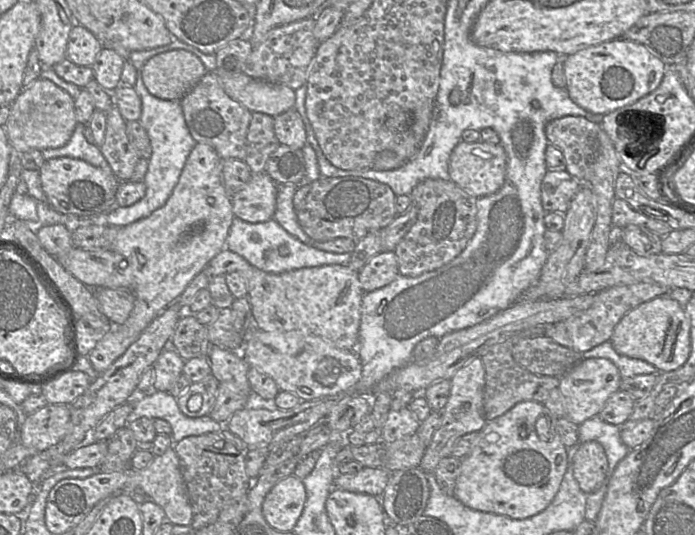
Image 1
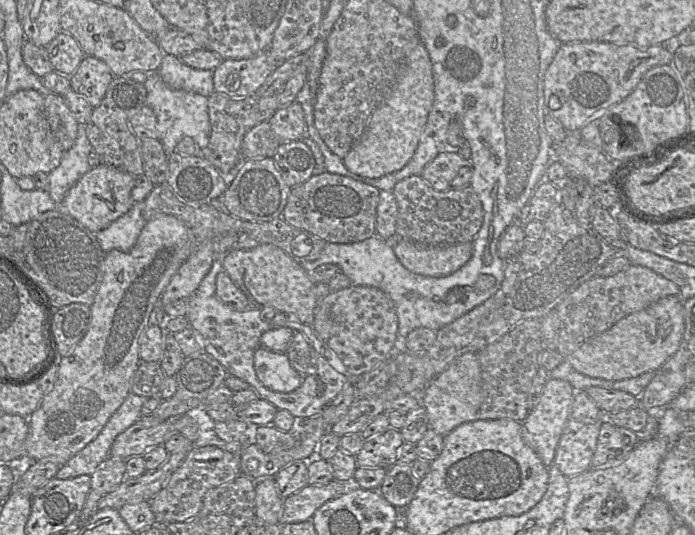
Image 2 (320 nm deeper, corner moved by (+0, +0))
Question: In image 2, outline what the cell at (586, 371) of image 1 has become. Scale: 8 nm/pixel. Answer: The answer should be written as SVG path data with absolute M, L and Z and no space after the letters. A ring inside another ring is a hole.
M549 377L542 390L538 404L534 409L529 410L527 417L522 422L524 441L548 468L553 464L556 447L570 418L570 407L575 392L567 381Z

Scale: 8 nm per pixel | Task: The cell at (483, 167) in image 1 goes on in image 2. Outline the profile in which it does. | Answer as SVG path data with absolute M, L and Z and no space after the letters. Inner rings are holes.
M447 148L422 171L421 177L437 191L449 191L470 185L473 166L461 157L457 149Z

